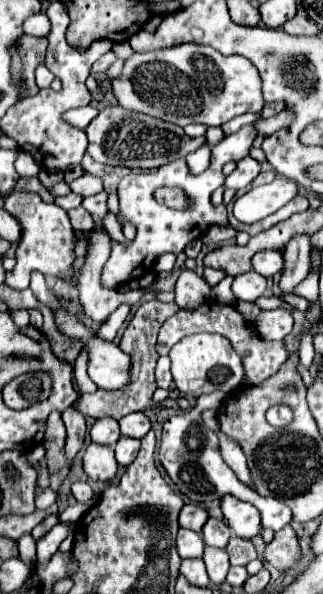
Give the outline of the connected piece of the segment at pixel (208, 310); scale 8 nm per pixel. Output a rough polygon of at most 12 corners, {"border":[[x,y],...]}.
{"border":[[214,299],[180,309],[158,333],[168,355],[182,337],[224,335],[262,383],[288,359],[284,341],[266,341],[234,305]]}

